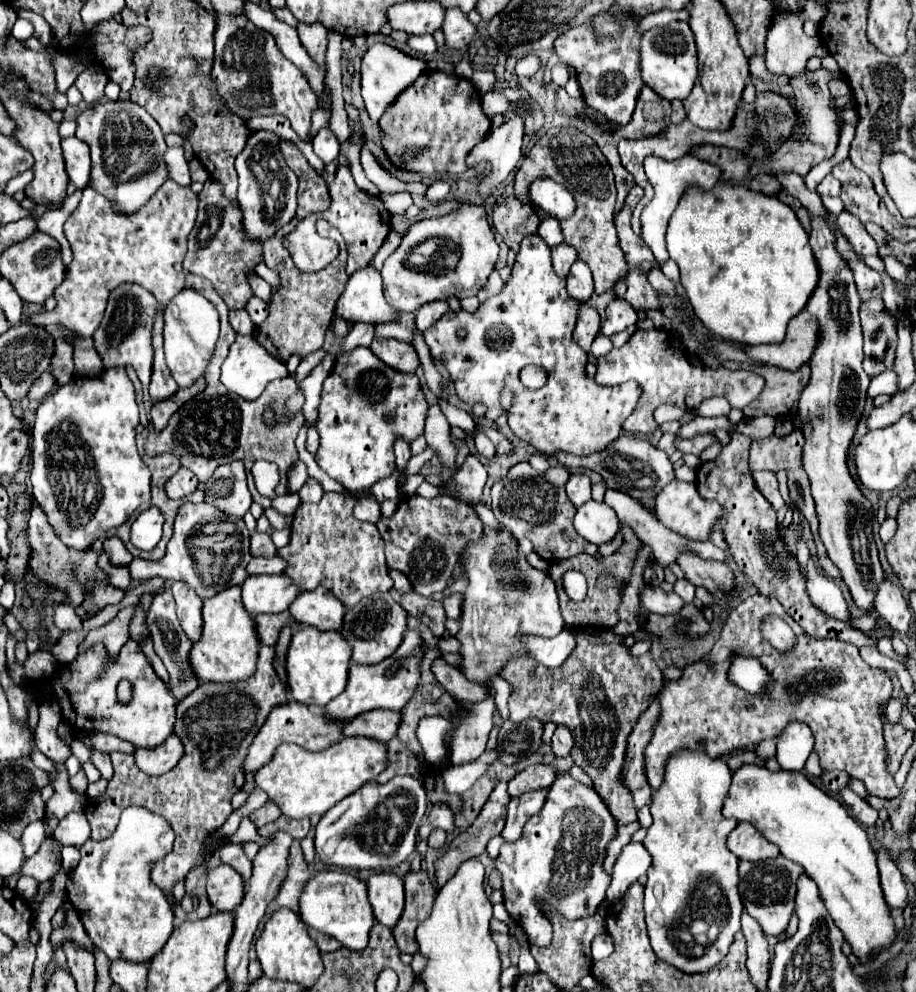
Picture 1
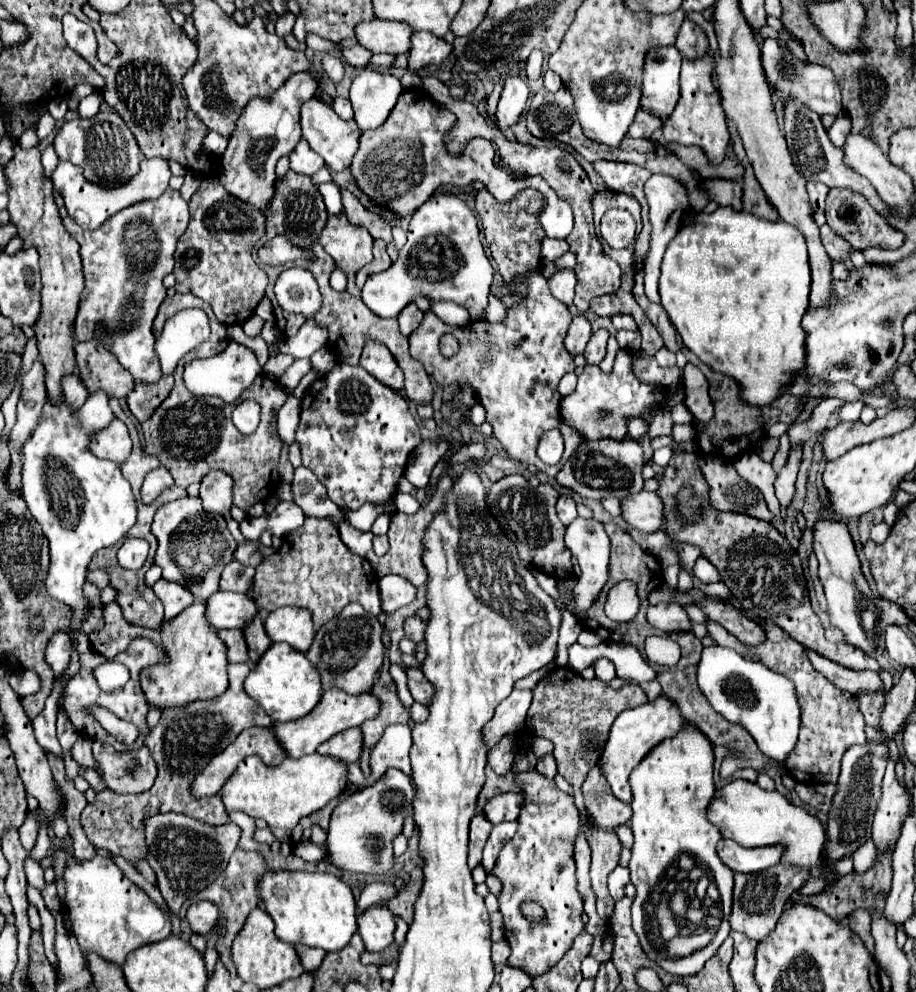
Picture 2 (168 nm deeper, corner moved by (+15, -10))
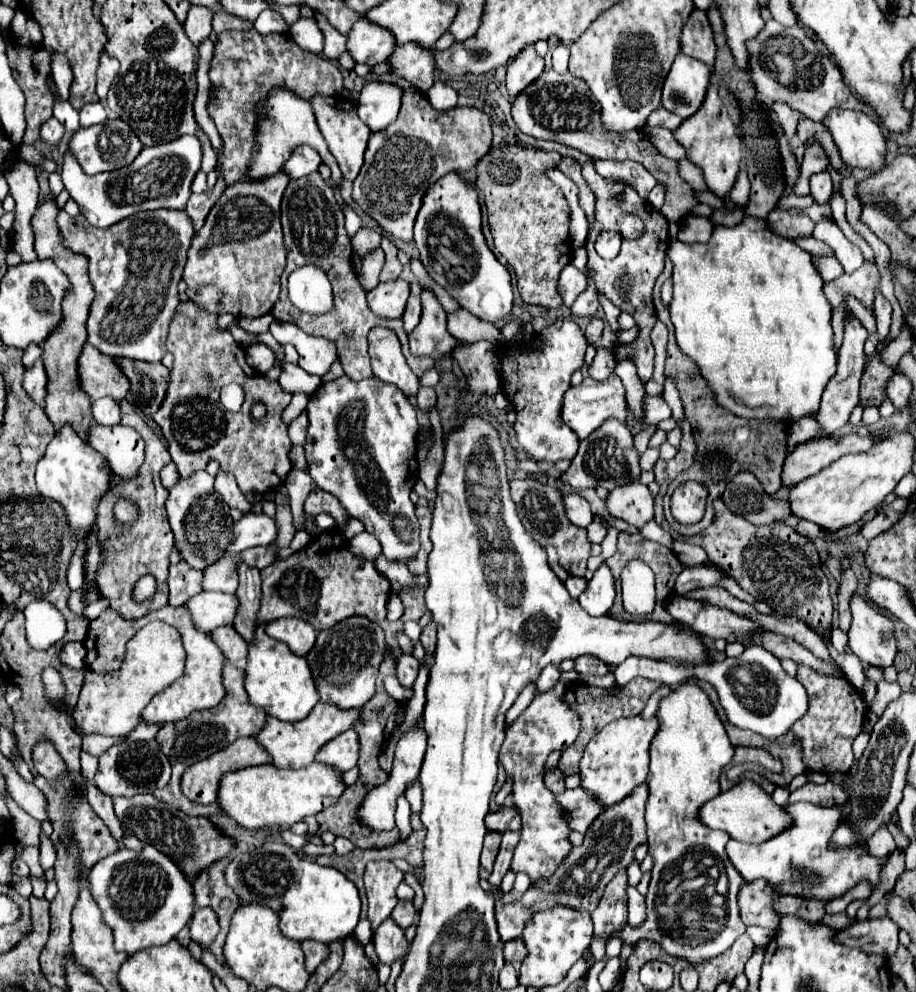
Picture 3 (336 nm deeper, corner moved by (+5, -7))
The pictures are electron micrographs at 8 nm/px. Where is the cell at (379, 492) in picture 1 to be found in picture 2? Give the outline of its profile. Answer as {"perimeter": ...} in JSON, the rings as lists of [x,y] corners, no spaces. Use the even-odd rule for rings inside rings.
{"perimeter":[[[307,518],[301,528],[287,534],[281,548],[263,558],[263,562],[257,566],[253,588],[259,612],[273,612],[281,606],[307,608],[317,628],[341,614],[351,598],[367,612],[373,612],[375,616],[381,614],[377,574],[365,558],[353,554],[341,542],[337,526],[331,520]]]}

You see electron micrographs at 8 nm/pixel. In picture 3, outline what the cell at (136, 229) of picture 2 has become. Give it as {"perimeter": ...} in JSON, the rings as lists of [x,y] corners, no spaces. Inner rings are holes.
{"perimeter":[[[157,209],[131,215],[109,229],[97,229],[91,227],[83,215],[71,217],[59,211],[57,223],[63,243],[71,247],[71,251],[89,257],[89,277],[95,287],[95,299],[89,309],[87,341],[111,357],[161,363],[167,353],[167,325],[179,305],[177,283],[195,233],[191,217],[177,209]]]}

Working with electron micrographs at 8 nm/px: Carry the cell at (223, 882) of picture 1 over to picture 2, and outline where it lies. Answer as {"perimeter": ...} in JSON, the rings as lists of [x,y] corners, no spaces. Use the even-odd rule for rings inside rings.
{"perimeter":[[[199,902],[199,904],[193,904],[187,908],[185,918],[187,918],[193,934],[207,936],[213,930],[213,926],[217,924],[219,912],[217,912],[217,906],[209,904],[209,902]]]}

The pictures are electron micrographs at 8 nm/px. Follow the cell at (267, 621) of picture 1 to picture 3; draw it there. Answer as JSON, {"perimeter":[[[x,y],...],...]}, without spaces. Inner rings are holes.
{"perimeter":[[[231,625],[219,627],[211,633],[211,637],[219,645],[219,649],[223,649],[223,653],[231,665],[241,667],[241,669],[247,667],[249,643],[235,631],[235,627],[231,627]]]}

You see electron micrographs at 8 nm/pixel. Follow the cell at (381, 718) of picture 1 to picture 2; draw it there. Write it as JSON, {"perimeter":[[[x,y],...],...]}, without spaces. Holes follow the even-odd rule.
{"perimeter":[[[349,728],[349,732],[339,732],[333,736],[333,740],[327,740],[317,748],[317,754],[323,756],[333,756],[341,760],[343,764],[359,762],[359,752],[361,752],[361,730],[359,728]]]}

